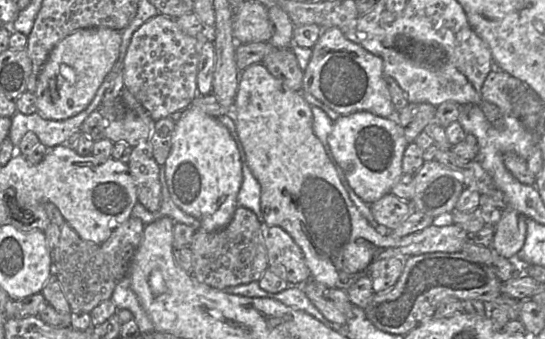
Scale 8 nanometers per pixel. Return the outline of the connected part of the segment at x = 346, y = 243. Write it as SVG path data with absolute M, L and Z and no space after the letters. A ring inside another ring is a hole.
M254 63L240 72L238 89L232 107L232 114L232 119L235 121L236 124L238 137L242 143L246 155L248 167L261 186L260 207L264 222L269 226L281 227L291 236L291 238L299 246L304 255L305 262L310 270L312 280L317 281L329 288L339 288L347 290L359 278L370 276L375 264L381 259L393 256L406 258L413 255L420 255L432 252L459 252L462 251L463 245L469 240L469 234L463 228L461 228L457 224L452 223L447 217L444 216L439 216L435 218L430 226L422 229L421 231L403 237L395 237L391 234L383 235L378 233L351 201L345 187L343 186L338 176L335 166L330 161L325 151L323 144L314 134L312 127L313 115L310 110L310 104L308 104L308 102L298 92L291 91L286 88L279 79L270 74L270 72L262 63Z

